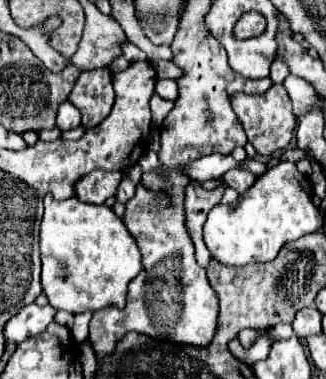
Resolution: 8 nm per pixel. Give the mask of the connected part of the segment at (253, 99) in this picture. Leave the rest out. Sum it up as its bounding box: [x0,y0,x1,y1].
[231,85,295,155]

